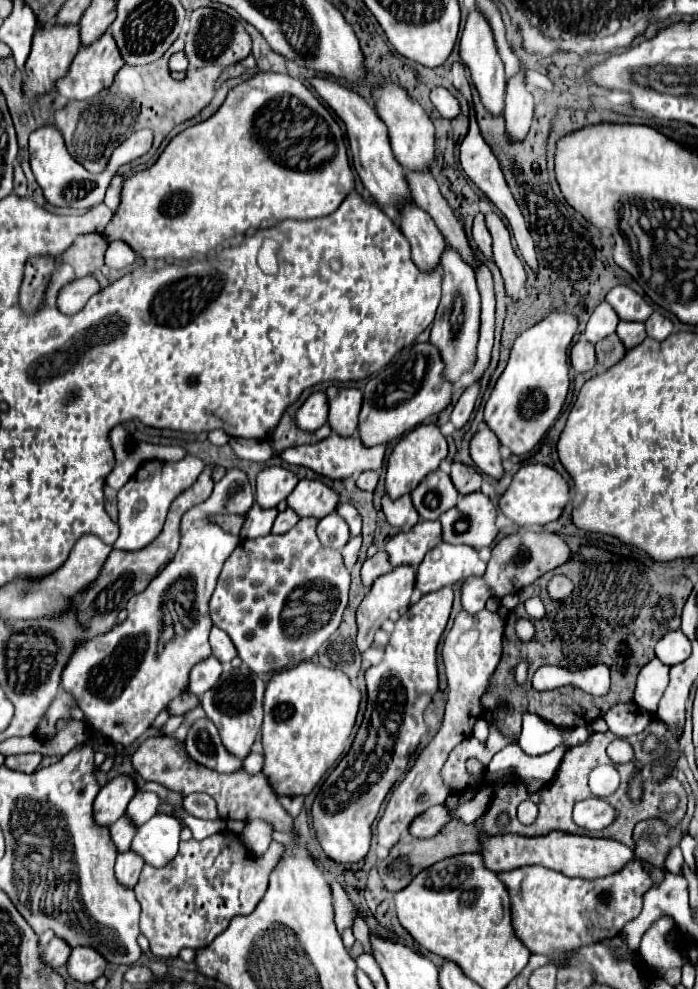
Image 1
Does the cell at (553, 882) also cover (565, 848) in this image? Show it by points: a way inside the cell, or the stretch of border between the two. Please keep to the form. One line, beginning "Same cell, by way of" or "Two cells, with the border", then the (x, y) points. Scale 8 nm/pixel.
Two cells, with the border (499, 874), (507, 873), (518, 867), (539, 865), (553, 869), (566, 877), (596, 880), (618, 873), (635, 858)

